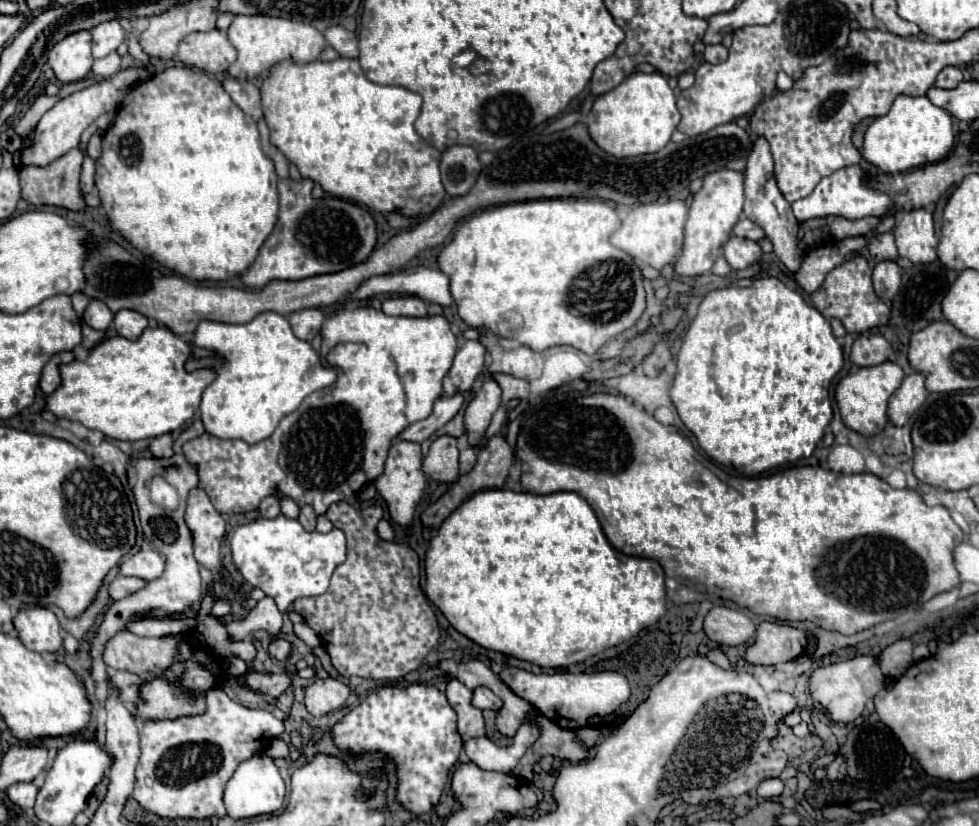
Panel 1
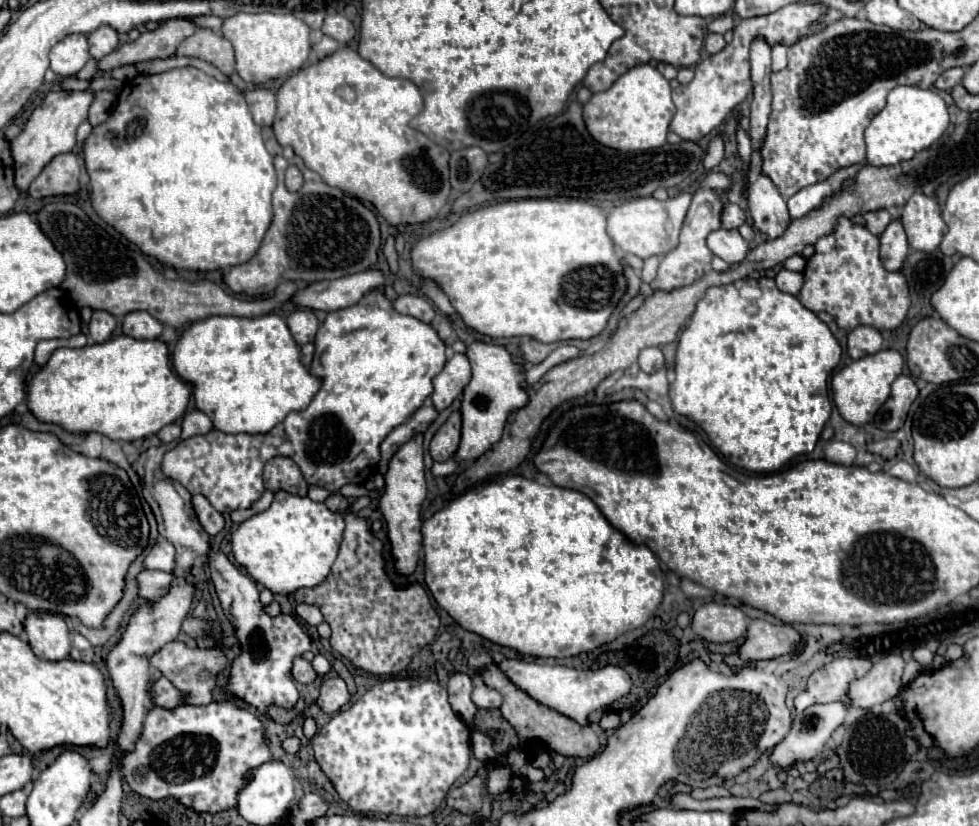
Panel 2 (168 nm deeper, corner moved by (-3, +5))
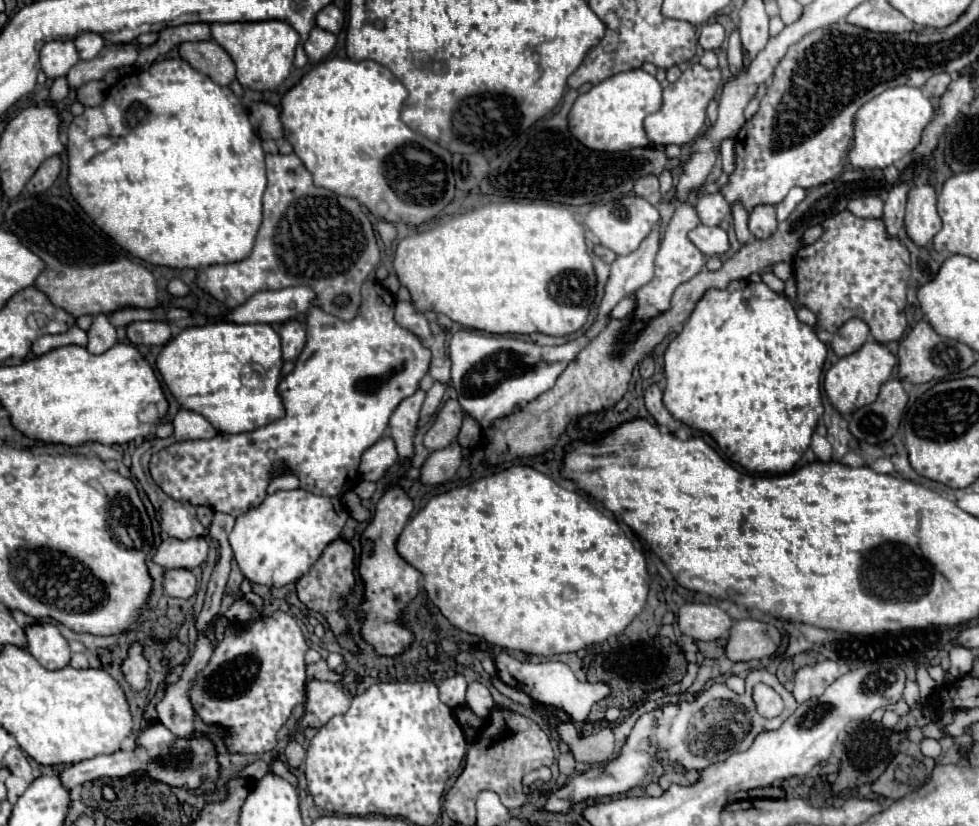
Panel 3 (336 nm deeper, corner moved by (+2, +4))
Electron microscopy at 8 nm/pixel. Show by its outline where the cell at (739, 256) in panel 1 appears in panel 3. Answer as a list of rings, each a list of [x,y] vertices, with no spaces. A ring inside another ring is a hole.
[[[698,225],[688,233],[688,237],[704,255],[724,255],[730,249],[728,235],[720,227]]]

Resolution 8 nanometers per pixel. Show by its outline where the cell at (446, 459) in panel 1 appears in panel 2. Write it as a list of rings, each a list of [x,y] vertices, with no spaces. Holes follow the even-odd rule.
[[[453,412],[431,440],[429,446],[431,458],[435,462],[445,462],[453,458],[453,454],[459,448],[459,438],[461,438],[461,414]]]

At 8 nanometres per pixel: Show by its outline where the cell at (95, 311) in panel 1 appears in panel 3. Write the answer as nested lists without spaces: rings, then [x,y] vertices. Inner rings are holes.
[[[96,315],[90,331],[88,331],[88,345],[86,349],[92,355],[102,355],[116,343],[116,329],[108,321],[106,315]]]

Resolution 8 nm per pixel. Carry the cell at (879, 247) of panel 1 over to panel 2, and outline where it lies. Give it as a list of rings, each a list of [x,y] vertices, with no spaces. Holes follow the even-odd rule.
[[[877,210],[875,214],[863,214],[863,218],[865,218],[867,230],[875,236],[881,236],[885,232],[885,228],[889,226],[889,222],[891,222],[891,216],[889,216],[887,210]]]

